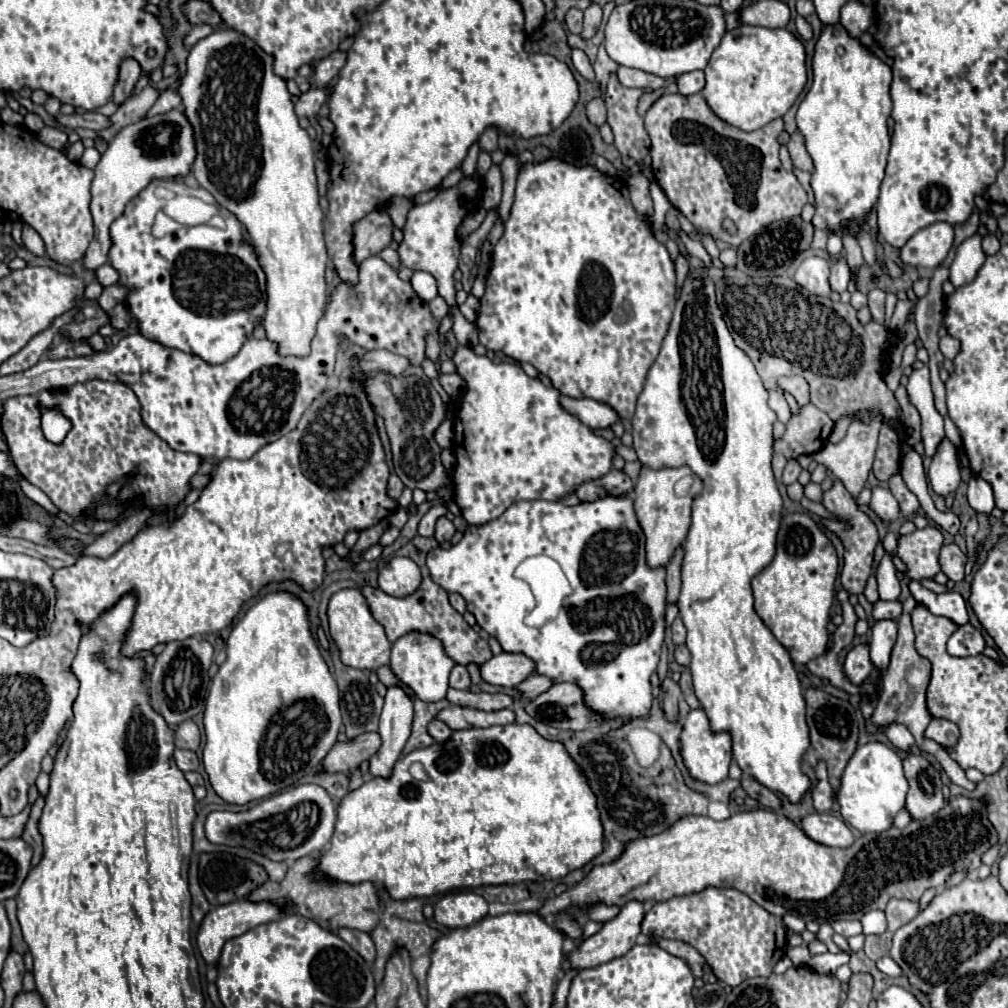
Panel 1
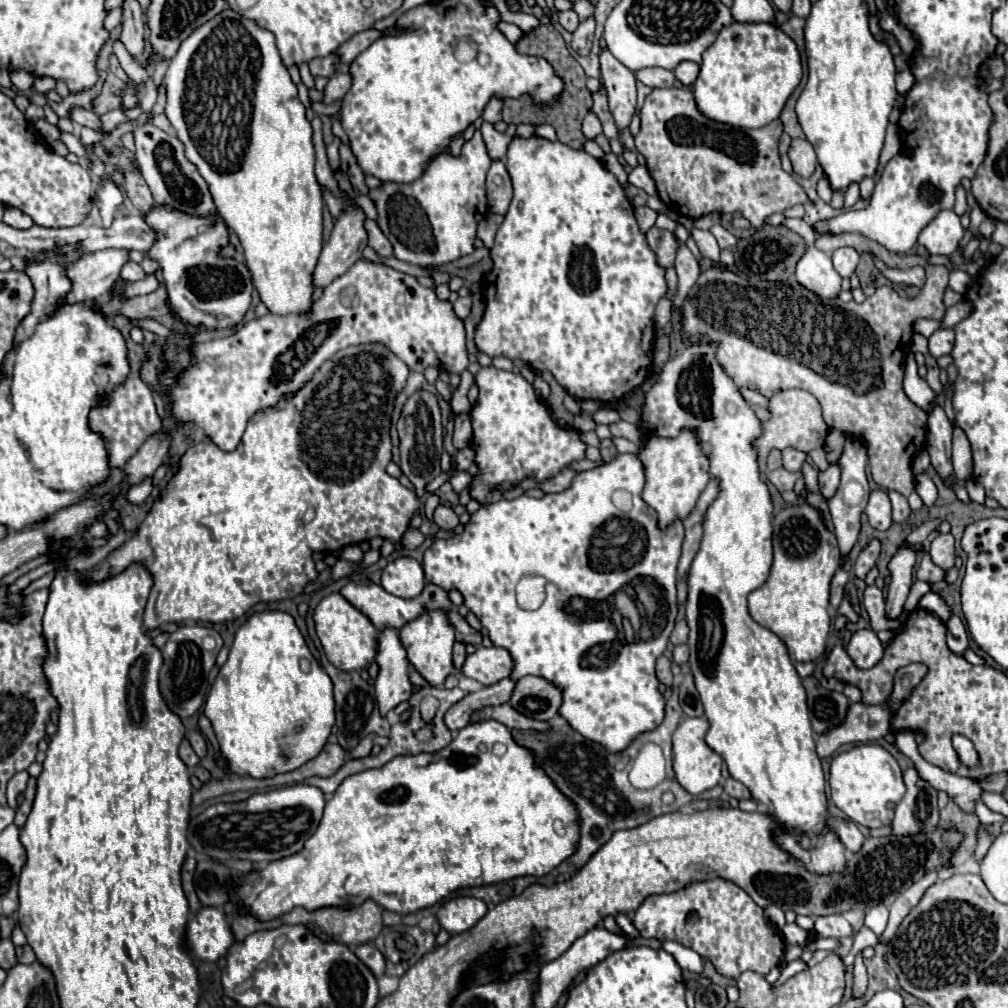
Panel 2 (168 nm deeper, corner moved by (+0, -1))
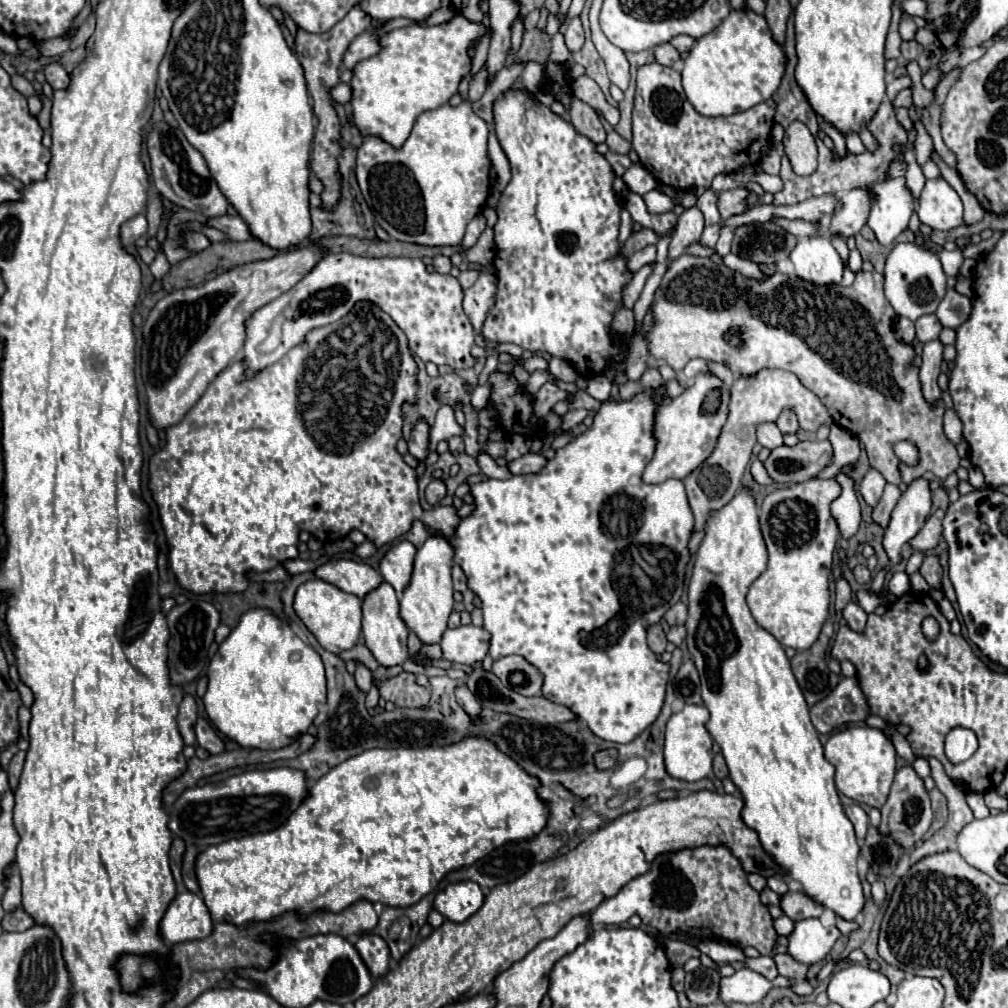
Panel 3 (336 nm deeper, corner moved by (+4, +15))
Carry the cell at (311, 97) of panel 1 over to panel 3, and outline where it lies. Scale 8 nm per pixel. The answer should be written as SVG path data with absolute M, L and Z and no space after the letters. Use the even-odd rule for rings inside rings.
M373 30L371 32L363 32L347 48L347 52L343 56L343 66L351 70L359 60L369 58L369 56L373 56L377 52L379 52L379 38L377 38L377 34Z

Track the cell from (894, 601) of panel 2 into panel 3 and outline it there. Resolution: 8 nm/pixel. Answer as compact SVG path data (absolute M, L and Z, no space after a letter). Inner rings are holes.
M919 478L909 484L909 488L903 492L901 500L897 502L891 520L885 528L883 536L883 548L891 560L891 564L901 562L901 548L915 536L921 526L925 524L925 518L929 516L931 508L931 492L927 480Z

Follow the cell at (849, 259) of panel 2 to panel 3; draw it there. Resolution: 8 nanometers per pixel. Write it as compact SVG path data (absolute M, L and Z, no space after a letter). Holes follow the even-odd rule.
M857 188L849 192L837 192L841 204L831 216L829 234L841 240L849 240L851 236L857 236L859 230L865 226L869 216L869 200L871 192L867 188Z

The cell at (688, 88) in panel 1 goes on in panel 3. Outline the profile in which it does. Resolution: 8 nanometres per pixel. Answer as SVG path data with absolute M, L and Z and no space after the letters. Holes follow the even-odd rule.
M675 36L673 40L671 40L671 44L677 48L677 52L679 54L687 54L691 48L693 48L693 38L691 36Z

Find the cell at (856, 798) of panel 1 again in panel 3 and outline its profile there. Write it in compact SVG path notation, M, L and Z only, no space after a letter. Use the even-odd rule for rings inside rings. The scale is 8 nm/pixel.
M849 726L835 732L825 744L825 758L835 766L835 786L839 792L857 804L867 804L871 808L881 808L885 804L895 776L897 752L881 730L869 726Z

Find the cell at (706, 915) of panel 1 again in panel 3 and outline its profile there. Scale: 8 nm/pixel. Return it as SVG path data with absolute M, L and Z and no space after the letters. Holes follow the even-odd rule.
M701 846L701 848L687 848L671 854L661 854L655 858L651 870L633 878L625 884L613 898L607 898L589 918L591 924L623 924L633 914L637 914L643 924L657 928L661 934L685 934L691 938L723 938L739 948L757 948L761 954L771 954L777 932L773 928L773 918L767 906L761 904L759 892L755 892L749 882L747 874L743 872L739 860L725 848L725 846Z

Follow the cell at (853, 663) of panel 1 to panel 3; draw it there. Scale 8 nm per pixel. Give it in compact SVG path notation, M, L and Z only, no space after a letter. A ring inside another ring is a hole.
M849 602L843 610L843 618L847 622L847 626L855 632L863 632L865 624L867 624L867 614L863 608L859 608L855 602Z

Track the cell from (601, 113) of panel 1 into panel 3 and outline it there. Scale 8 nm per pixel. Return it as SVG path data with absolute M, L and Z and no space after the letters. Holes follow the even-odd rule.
M573 100L571 104L571 110L569 110L569 116L571 116L571 124L575 126L575 130L587 138L591 138L595 144L603 144L605 142L605 128L597 116L597 112L581 102L581 100Z

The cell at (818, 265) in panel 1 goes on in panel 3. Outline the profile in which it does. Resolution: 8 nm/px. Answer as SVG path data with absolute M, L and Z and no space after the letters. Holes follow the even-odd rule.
M801 238L791 252L795 274L813 284L837 284L843 276L843 264L829 238Z

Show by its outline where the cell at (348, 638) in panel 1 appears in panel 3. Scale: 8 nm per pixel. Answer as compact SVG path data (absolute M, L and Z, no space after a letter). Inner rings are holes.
M315 578L315 580L301 584L295 594L293 608L299 614L299 618L303 620L303 624L309 628L309 632L317 638L317 642L329 652L339 654L343 650L349 650L361 638L361 616L363 616L361 600L353 594L339 590L337 586L333 586L325 580Z

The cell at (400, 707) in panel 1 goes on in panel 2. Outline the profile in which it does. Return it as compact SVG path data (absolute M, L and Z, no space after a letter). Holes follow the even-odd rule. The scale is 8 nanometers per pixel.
M385 628L377 636L377 656L379 676L375 680L375 694L379 710L385 716L399 702L409 700L413 694L413 684L409 682L409 660L407 652L399 640L397 628Z

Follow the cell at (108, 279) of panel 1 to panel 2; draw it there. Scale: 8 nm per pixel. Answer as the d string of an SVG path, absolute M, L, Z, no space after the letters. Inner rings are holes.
M127 262L125 266L123 266L123 270L121 270L121 278L125 278L125 280L131 280L131 282L135 282L135 280L143 280L147 274L143 272L143 268L139 266L139 264L135 264L135 262Z

